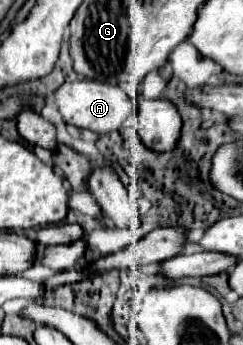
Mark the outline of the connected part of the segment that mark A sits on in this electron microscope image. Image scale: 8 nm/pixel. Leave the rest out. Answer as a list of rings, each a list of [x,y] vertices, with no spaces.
[[[91,79],[63,83],[49,99],[57,105],[57,111],[61,113],[61,117],[67,125],[91,129],[101,135],[119,129],[135,109],[133,103],[129,101],[127,93],[121,87],[113,87],[113,85],[107,85],[101,81],[91,81]]]

